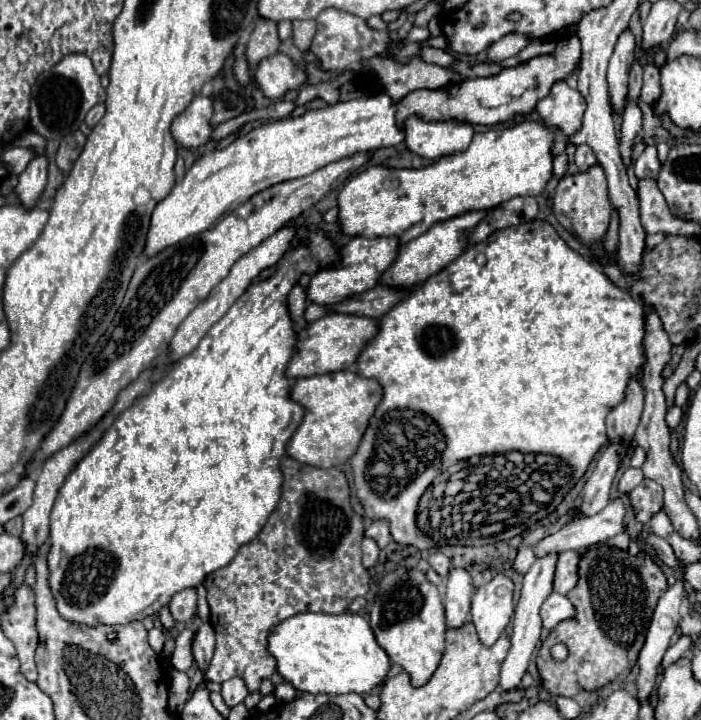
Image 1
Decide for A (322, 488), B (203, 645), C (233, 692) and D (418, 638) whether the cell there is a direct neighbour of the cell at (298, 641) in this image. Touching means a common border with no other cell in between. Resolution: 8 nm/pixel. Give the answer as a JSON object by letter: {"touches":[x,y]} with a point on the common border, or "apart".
{"A":{"touches":[287,618]},"B":"apart","C":"apart","D":{"touches":[379,644]}}

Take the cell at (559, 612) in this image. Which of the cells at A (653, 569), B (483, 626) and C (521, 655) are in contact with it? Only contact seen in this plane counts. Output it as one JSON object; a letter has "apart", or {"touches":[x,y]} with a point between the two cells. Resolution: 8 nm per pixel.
{"A":{"touches":[571,616]},"B":"apart","C":{"touches":[540,609]}}

